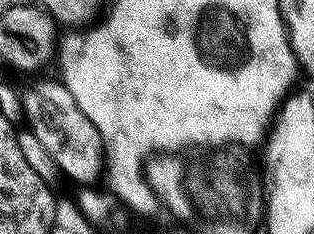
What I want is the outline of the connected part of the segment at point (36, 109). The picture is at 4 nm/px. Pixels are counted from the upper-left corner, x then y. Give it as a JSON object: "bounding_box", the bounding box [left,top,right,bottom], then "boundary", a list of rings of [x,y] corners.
{"bounding_box":[22,81,105,186],"boundary":[[[35,81],[27,90],[22,90],[23,117],[26,124],[37,135],[38,141],[53,157],[58,172],[72,177],[80,186],[90,186],[95,176],[105,169],[104,144],[99,129],[85,115],[83,107],[73,95],[69,95],[64,82]]]}

